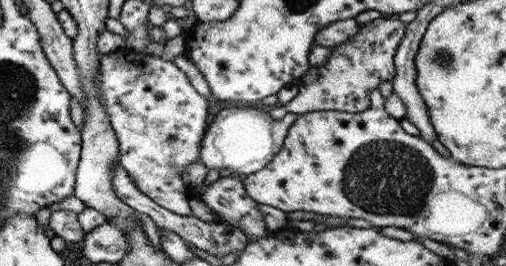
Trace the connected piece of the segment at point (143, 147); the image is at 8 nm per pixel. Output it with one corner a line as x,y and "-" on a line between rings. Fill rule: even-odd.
115,50
99,55
93,82
99,88
101,107
107,112
109,126
117,138
118,163
133,180
133,184
141,194
161,208
178,215
191,215
187,204
188,190
181,180
181,172
189,164
200,160
200,140
206,131
205,120
209,109
206,98
187,84
186,76
173,63
133,50

